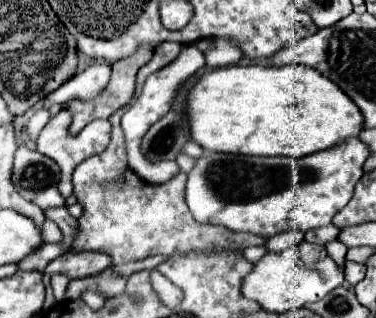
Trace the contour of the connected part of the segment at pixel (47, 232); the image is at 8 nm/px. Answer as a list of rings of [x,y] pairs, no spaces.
[[[46,219],[42,226],[42,238],[44,242],[60,243],[63,234],[54,221]]]

